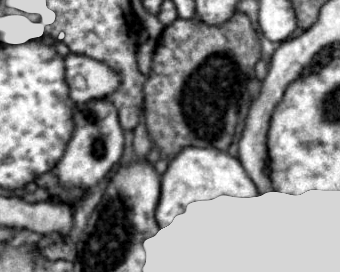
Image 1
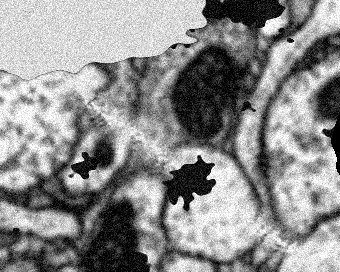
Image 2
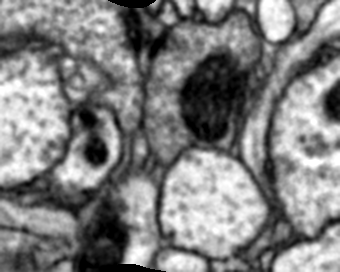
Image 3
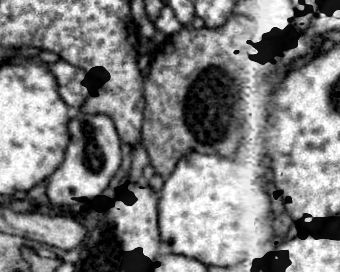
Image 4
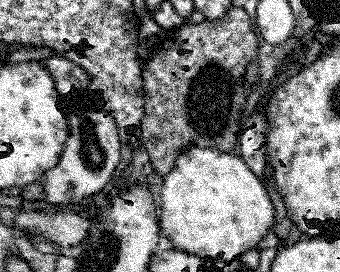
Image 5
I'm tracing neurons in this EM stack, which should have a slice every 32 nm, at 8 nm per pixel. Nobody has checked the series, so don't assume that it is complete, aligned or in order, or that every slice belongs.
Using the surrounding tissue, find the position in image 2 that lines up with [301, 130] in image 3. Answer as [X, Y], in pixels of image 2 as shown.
[295, 126]

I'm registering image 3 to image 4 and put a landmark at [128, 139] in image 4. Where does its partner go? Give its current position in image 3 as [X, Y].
[128, 133]

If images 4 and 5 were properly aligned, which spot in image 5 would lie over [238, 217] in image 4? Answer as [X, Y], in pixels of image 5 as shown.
[235, 211]

